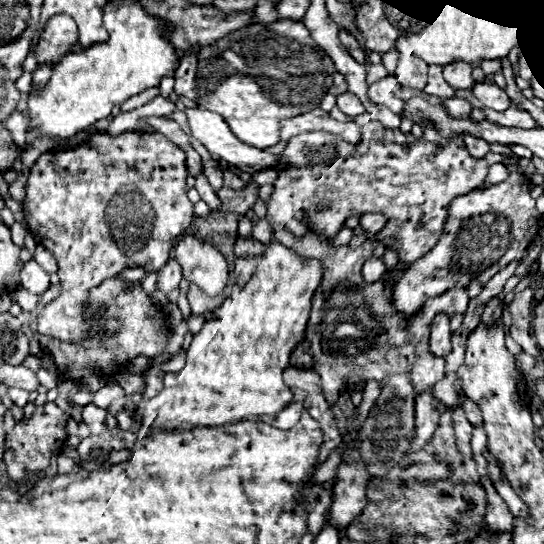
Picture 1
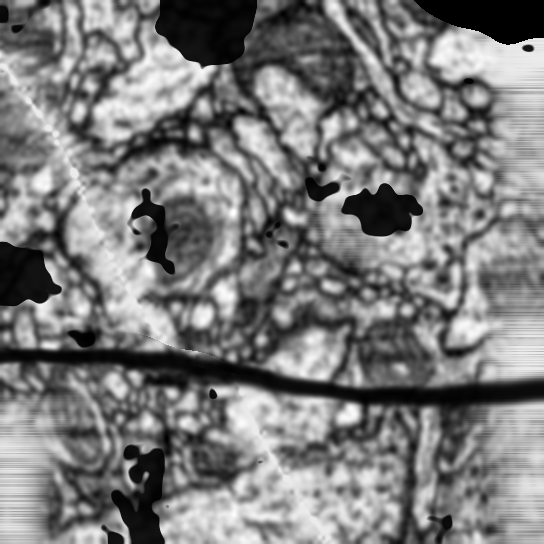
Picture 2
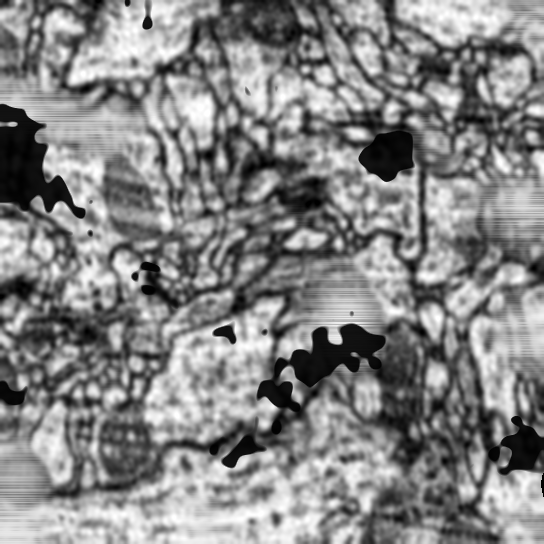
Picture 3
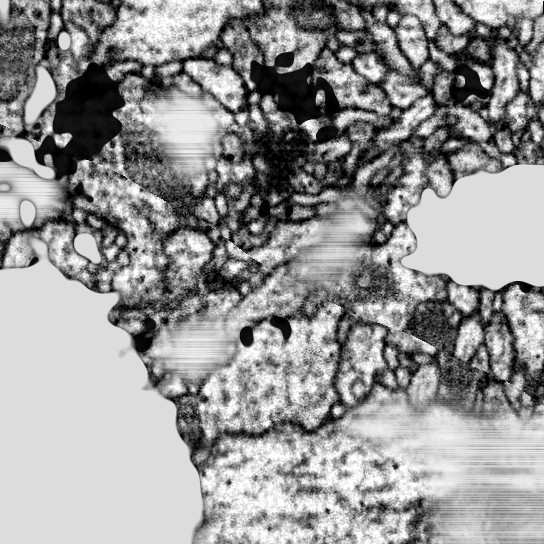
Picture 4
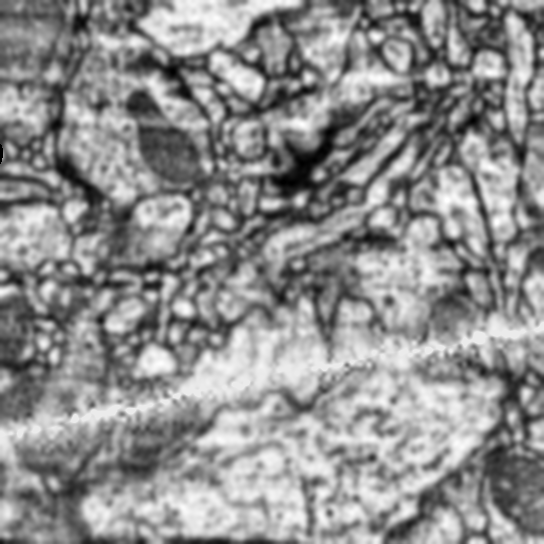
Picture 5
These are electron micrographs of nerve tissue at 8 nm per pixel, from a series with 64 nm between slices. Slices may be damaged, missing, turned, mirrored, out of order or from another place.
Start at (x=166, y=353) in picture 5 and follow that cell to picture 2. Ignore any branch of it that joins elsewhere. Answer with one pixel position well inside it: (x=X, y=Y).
(x=187, y=423)

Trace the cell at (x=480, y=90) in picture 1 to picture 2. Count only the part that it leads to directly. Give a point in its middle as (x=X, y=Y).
(x=503, y=128)

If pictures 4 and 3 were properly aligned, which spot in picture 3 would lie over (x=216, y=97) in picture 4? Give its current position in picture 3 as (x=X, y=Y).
(x=185, y=124)

